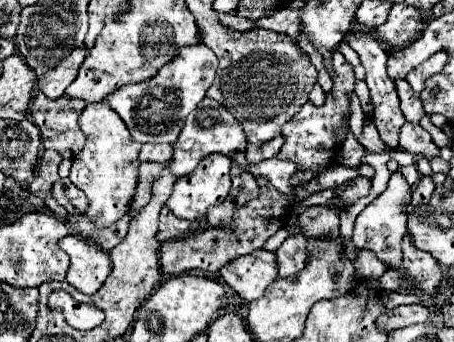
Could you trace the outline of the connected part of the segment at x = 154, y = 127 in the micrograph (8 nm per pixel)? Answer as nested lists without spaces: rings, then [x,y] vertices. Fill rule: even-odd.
[[[203,43],[197,47],[181,49],[175,61],[167,63],[155,79],[139,85],[127,85],[109,97],[109,105],[125,121],[131,137],[137,143],[175,143],[179,137],[187,115],[205,97],[207,89],[215,79],[217,57]]]

